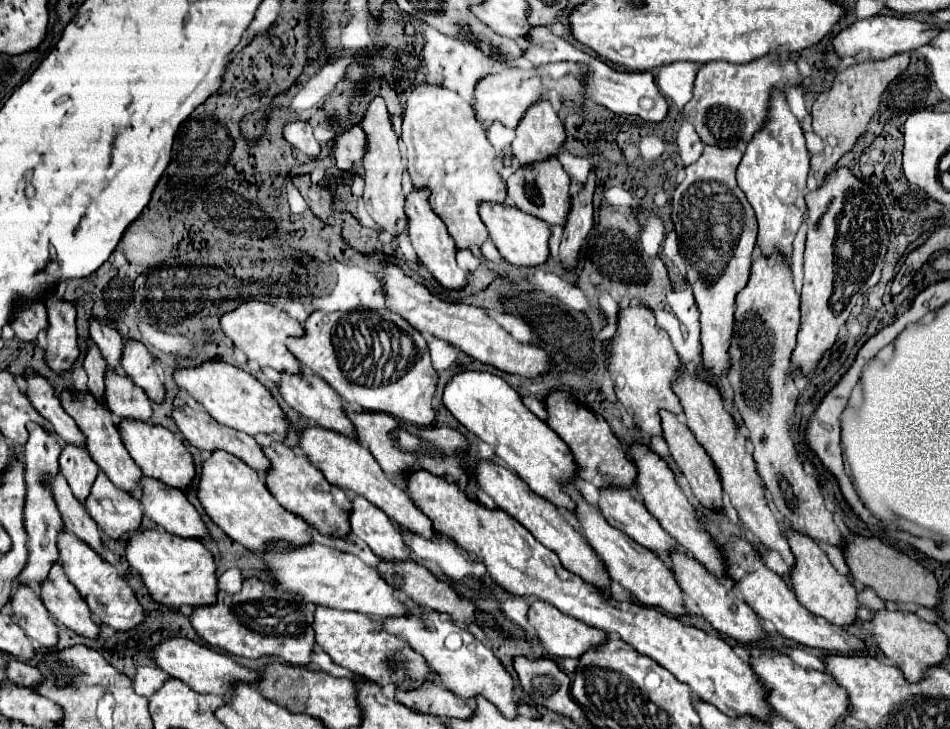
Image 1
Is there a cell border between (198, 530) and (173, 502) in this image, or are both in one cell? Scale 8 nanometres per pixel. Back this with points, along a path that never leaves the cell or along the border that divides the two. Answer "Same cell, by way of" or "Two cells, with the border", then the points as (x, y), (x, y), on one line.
Same cell, by way of (187, 513)

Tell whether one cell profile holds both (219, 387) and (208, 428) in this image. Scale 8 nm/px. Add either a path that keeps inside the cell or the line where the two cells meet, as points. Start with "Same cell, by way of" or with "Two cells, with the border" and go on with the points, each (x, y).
Two cells, with the border (205, 410), (214, 419), (216, 419), (218, 423), (231, 427), (232, 429), (236, 429), (236, 431), (247, 433), (248, 435), (254, 437)

